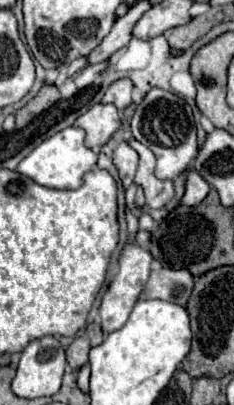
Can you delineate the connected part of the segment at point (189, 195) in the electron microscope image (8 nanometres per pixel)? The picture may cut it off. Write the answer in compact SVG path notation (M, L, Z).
M190 170L188 176L186 176L186 190L184 190L184 196L182 196L180 204L196 206L196 204L200 204L206 198L208 190L210 190L208 182L204 182L194 170Z

